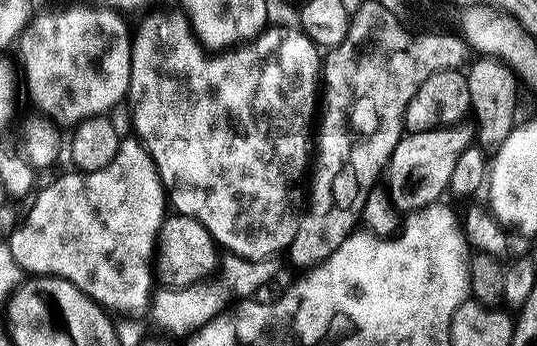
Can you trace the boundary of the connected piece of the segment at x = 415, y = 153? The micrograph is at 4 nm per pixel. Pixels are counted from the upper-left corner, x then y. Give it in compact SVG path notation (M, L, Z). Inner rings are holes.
M466 124L415 134L403 133L384 171L384 182L387 182L385 185L394 209L399 212L413 212L439 201L443 197L442 193L450 190L452 172L456 168L456 160L460 160L460 152L464 152L464 148L471 144L472 130Z

